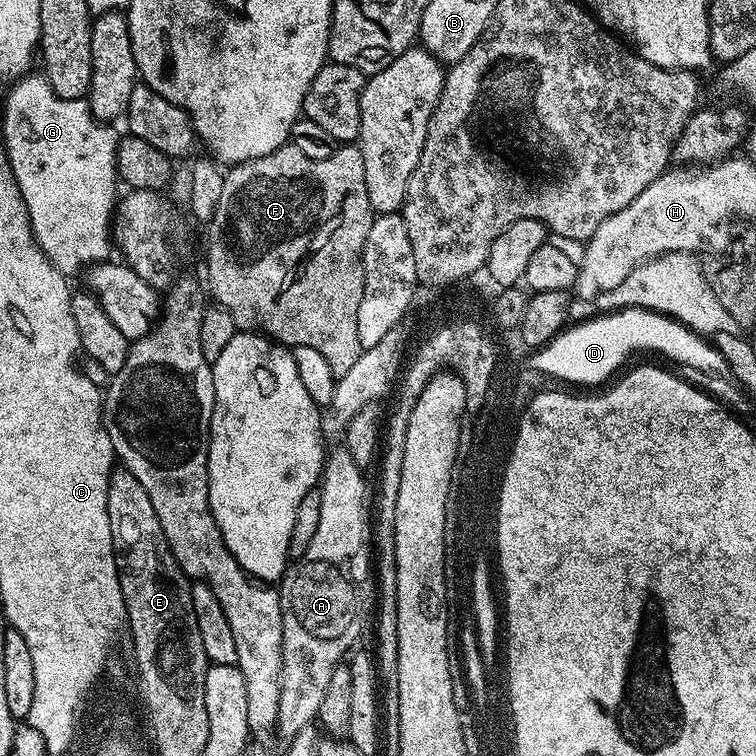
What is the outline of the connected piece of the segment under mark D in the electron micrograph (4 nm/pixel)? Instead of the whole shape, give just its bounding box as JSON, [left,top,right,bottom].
[529,308,731,380]

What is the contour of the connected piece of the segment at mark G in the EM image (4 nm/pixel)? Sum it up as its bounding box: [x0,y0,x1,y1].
[4,74,118,274]

